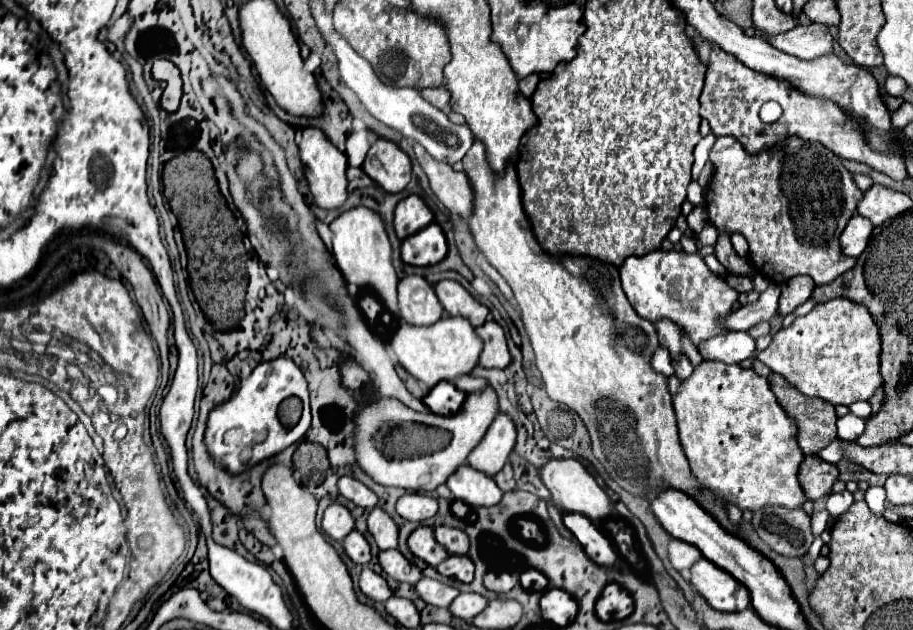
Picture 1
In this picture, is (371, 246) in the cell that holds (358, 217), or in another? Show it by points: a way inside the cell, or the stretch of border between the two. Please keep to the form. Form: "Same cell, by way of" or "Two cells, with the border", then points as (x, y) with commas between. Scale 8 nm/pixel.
Same cell, by way of (363, 234)

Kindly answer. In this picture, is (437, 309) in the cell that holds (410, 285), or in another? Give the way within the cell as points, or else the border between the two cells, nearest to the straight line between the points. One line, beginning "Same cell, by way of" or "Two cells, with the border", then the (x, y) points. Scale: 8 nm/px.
Same cell, by way of (430, 293)

